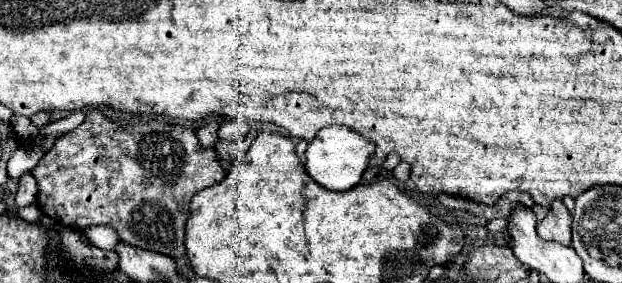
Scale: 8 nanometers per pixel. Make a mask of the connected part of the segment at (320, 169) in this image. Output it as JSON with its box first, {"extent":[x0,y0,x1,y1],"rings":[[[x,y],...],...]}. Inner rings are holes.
{"extent":[306,126,374,190],"rings":[[[326,126],[316,134],[316,138],[306,148],[306,172],[320,186],[328,190],[350,190],[360,182],[372,150],[374,150],[374,144],[370,144],[366,138],[362,138],[352,128]]]}

